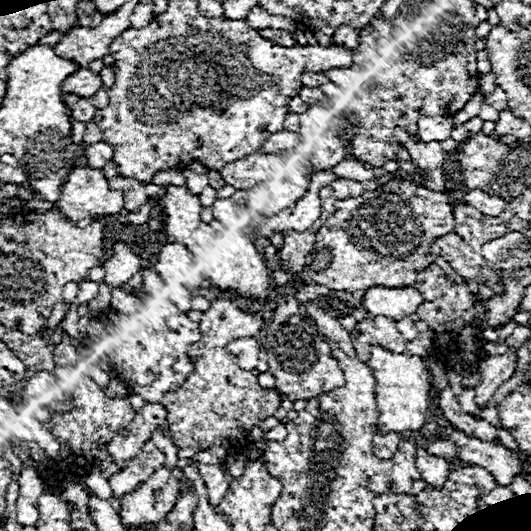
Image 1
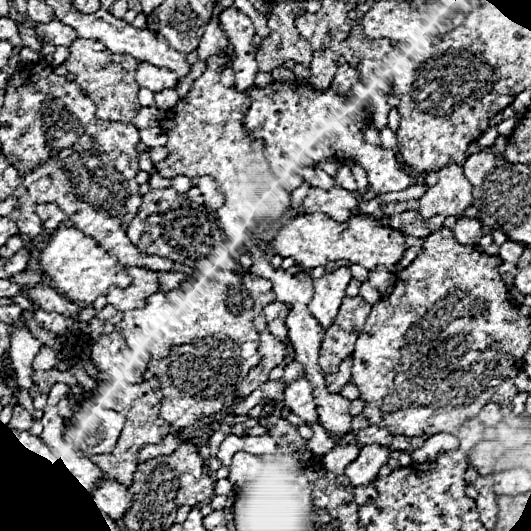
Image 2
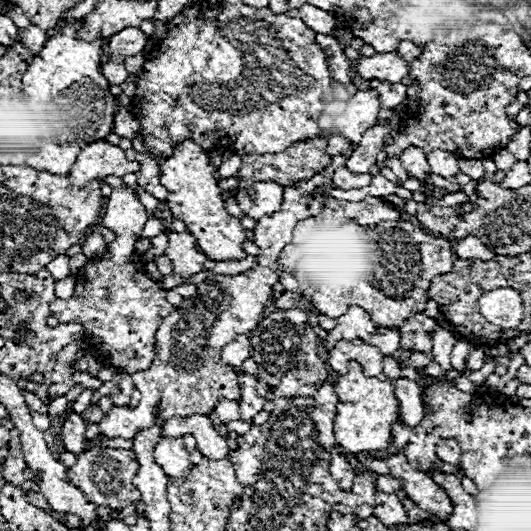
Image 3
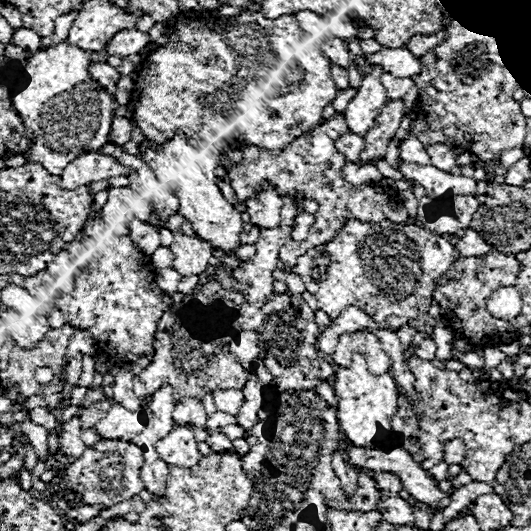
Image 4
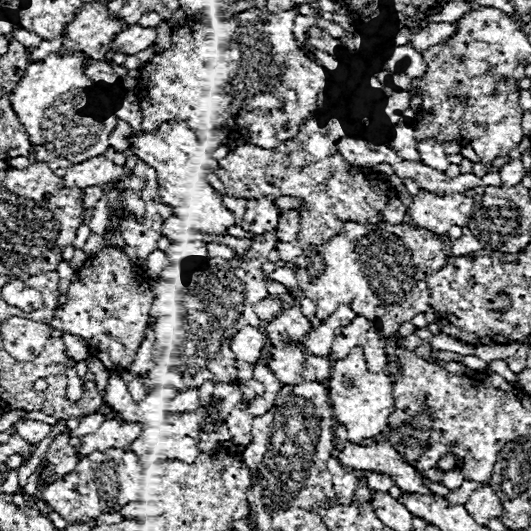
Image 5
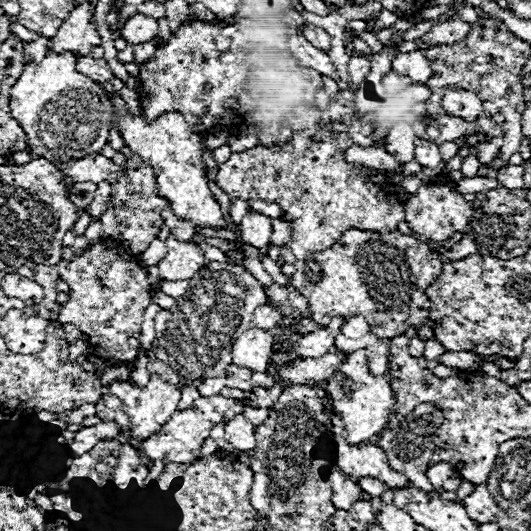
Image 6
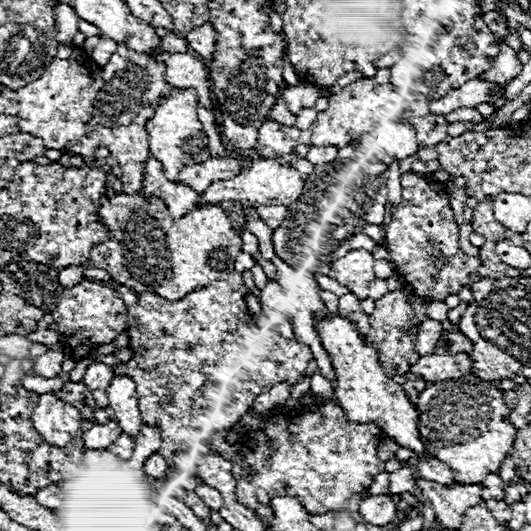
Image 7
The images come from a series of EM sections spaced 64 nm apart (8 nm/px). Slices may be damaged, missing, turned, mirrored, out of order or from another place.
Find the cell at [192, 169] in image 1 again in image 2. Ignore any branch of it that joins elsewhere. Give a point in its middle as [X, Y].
[382, 280]

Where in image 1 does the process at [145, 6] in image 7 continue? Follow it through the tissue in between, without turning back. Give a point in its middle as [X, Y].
[434, 469]

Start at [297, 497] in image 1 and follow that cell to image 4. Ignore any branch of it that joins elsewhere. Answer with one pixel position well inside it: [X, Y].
[291, 451]

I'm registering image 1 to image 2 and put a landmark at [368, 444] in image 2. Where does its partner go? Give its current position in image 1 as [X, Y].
[317, 67]

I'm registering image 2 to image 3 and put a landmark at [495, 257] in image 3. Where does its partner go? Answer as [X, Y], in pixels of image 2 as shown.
[143, 453]

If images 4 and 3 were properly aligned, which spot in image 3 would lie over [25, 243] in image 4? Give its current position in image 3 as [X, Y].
[29, 239]

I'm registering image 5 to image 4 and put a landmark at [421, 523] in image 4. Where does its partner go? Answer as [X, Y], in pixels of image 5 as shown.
[417, 522]

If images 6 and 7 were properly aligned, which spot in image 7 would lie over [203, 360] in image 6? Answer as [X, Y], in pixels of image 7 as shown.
[333, 179]

